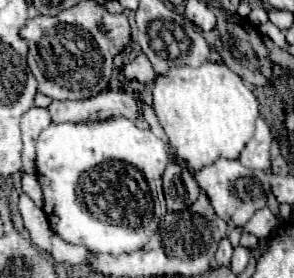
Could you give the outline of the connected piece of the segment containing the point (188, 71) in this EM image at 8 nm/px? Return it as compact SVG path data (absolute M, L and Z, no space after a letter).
M222 60L204 62L198 68L174 66L168 74L154 80L154 112L170 140L170 146L194 170L210 166L216 158L236 160L246 142L254 136L254 124L260 116L258 100L244 80Z

